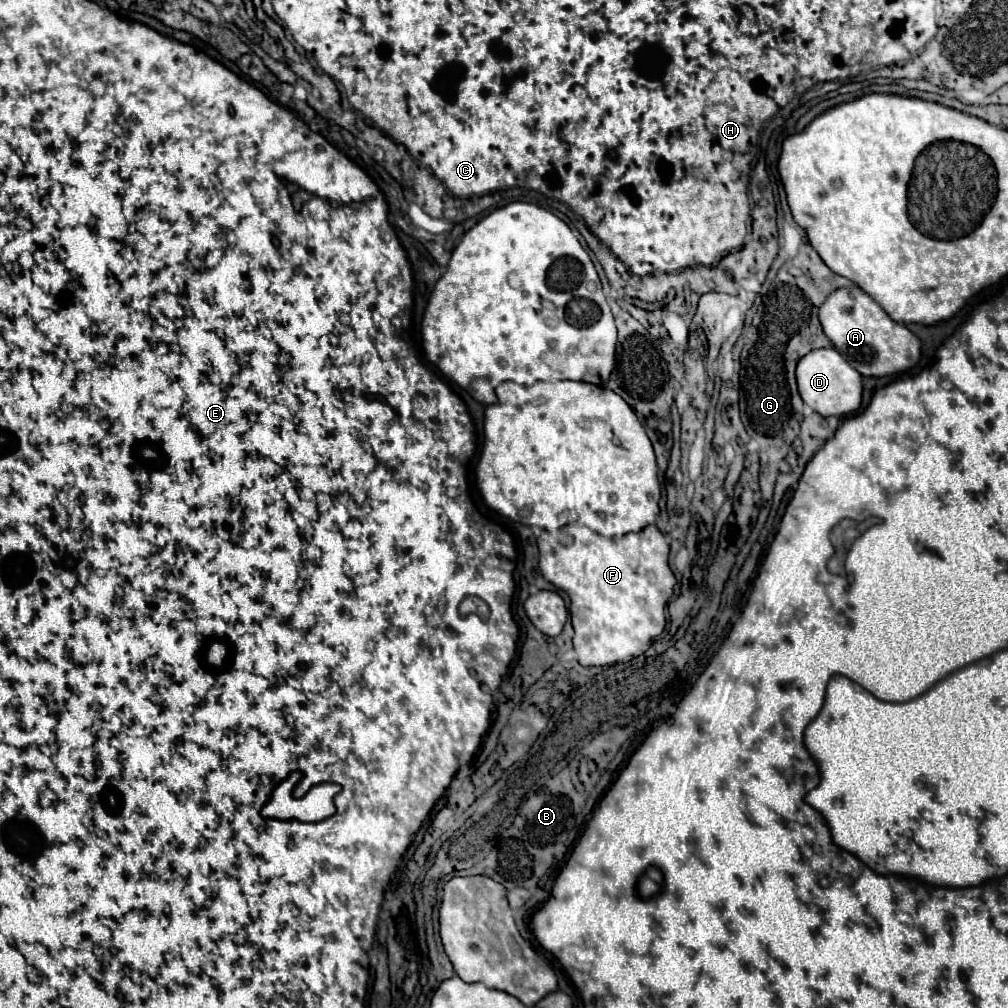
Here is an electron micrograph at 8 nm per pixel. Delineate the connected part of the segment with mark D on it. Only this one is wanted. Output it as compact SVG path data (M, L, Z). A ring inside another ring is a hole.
M815 349L799 359L797 369L797 389L805 405L815 409L823 417L843 417L855 413L861 407L861 375L833 349Z

